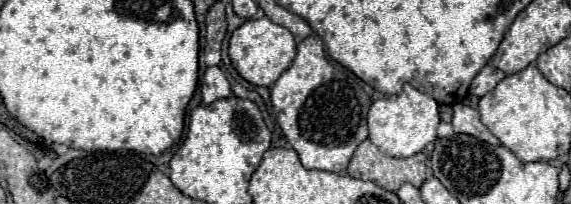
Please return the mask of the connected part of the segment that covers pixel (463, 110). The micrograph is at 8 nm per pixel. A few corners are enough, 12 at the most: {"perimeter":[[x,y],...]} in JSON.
{"perimeter":[[454,105],[456,133],[472,135],[490,145],[500,141],[482,125],[480,113],[468,105]]}

